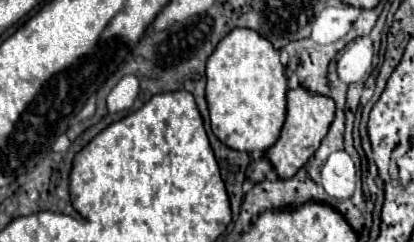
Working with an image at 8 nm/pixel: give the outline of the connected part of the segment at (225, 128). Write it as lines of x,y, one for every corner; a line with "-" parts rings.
234,29
210,55
206,77
206,101
214,135
236,151
270,149
286,121
288,77
286,67
280,63
280,51
254,29

